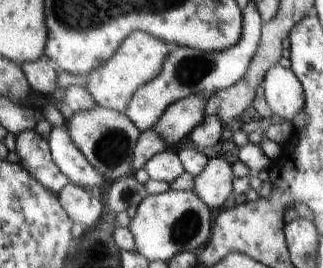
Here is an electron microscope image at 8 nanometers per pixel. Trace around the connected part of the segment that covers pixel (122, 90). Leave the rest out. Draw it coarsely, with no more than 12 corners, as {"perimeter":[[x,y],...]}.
{"perimeter":[[133,31],[87,73],[97,106],[125,114],[172,45]]}

